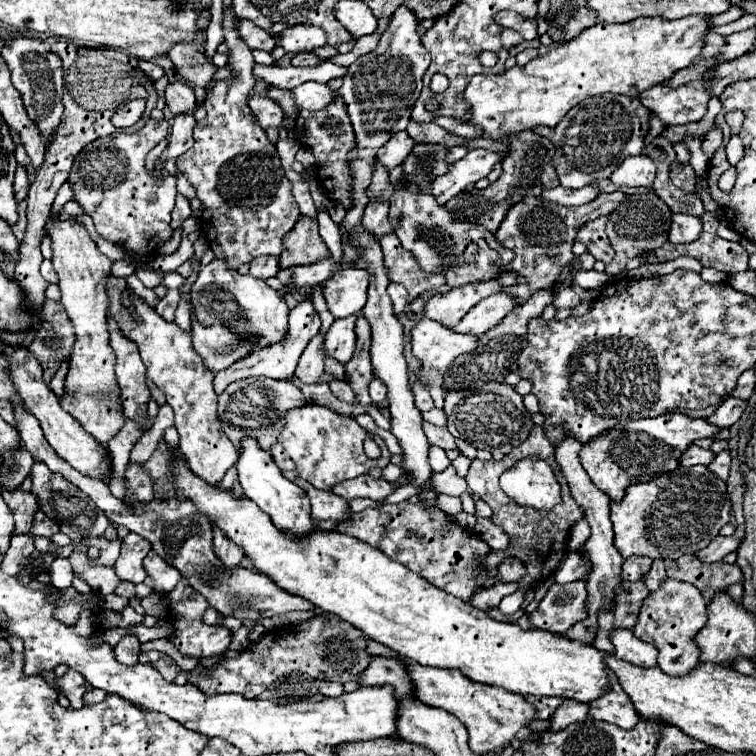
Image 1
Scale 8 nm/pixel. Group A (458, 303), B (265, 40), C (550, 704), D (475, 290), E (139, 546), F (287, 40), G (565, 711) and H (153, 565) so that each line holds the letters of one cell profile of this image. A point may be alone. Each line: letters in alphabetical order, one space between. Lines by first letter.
A D
B
C
E
F
G
H

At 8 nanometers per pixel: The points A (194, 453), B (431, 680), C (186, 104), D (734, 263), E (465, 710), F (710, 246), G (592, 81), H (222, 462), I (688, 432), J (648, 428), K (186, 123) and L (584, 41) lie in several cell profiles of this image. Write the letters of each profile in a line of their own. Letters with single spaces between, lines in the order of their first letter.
A H
B E
C
D F
G L
I J
K

